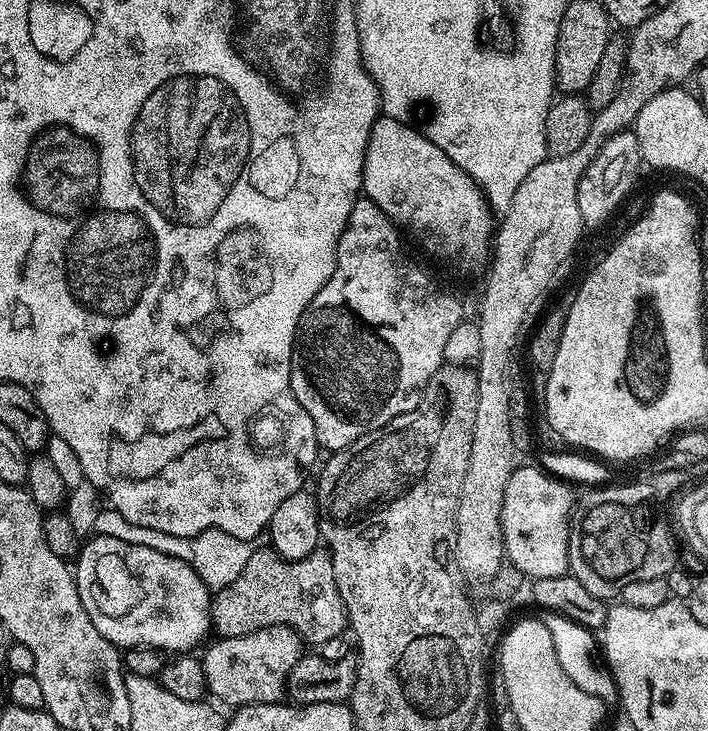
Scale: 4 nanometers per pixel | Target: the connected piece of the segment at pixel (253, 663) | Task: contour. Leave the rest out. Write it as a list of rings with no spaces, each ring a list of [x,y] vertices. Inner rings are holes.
[[[266,626],[250,634],[225,636],[213,639],[213,644],[202,653],[205,686],[224,704],[243,706],[245,704],[279,704],[285,699],[290,670],[300,661],[302,641],[298,633],[286,626]]]

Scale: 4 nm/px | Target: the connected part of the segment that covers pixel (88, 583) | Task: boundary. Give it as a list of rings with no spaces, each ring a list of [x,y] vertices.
[[[96,534],[83,541],[74,560],[74,575],[82,606],[86,606],[86,614],[90,614],[90,622],[98,626],[98,634],[121,650],[146,646],[168,654],[184,654],[192,650],[204,635],[209,635],[212,596],[185,560],[178,560],[150,546],[127,544],[118,538]]]

